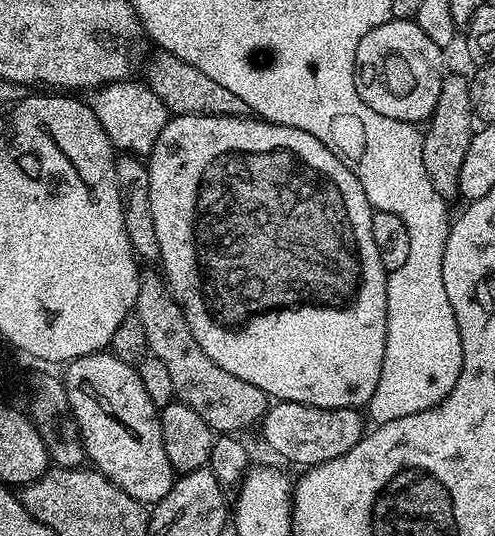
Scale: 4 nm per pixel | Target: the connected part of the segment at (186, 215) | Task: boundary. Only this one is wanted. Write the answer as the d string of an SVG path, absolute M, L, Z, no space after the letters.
M176 114L168 117L165 128L161 128L161 136L157 136L157 140L153 144L147 162L147 171L149 172L149 200L151 201L151 216L153 218L153 228L157 232L157 244L159 245L158 261L163 262L162 273L165 275L165 281L171 288L171 293L175 295L175 299L179 302L179 307L183 309L185 320L189 324L189 328L193 332L193 336L197 340L197 344L201 344L201 348L205 352L205 356L209 356L209 360L213 360L221 368L225 368L225 372L229 372L233 376L237 376L237 380L245 380L249 384L254 384L257 388L261 388L261 392L267 394L268 399L278 400L280 402L296 402L297 404L305 404L313 408L356 408L366 407L370 402L373 392L377 388L377 380L381 376L381 364L385 356L385 344L387 343L387 275L388 271L384 270L381 264L381 258L377 256L377 244L373 244L373 236L371 235L371 215L373 208L368 204L365 192L361 188L361 184L342 159L336 157L331 150L325 148L323 144L313 136L309 136L309 132L301 132L297 128L289 128L288 126L278 126L272 122L264 122L258 116L234 116L225 114Z

